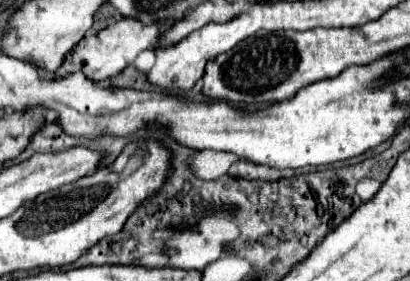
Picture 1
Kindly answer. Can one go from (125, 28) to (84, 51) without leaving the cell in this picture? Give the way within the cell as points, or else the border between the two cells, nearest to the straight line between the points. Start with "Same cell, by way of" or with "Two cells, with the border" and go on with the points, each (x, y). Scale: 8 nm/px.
Same cell, by way of (119, 50), (95, 55)

